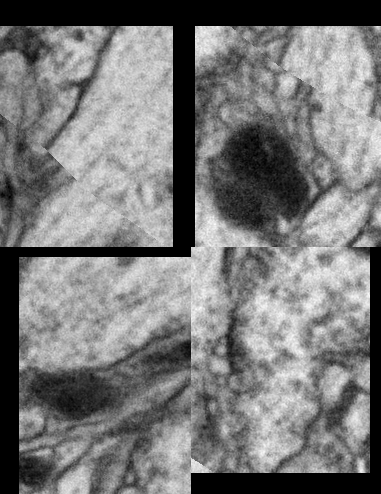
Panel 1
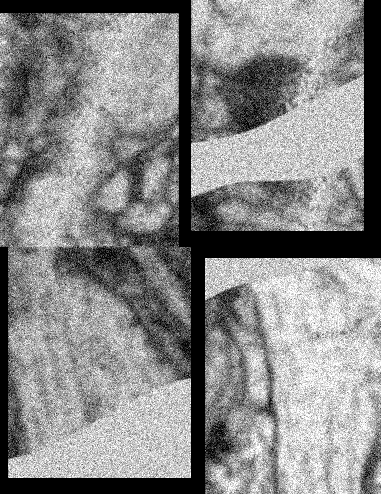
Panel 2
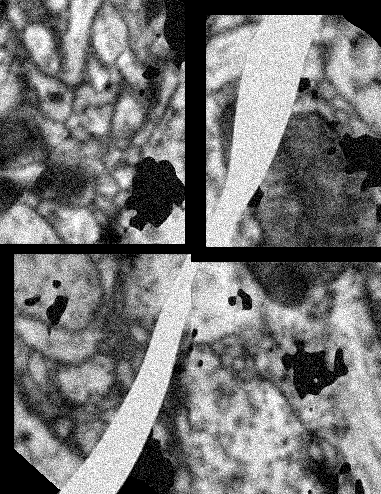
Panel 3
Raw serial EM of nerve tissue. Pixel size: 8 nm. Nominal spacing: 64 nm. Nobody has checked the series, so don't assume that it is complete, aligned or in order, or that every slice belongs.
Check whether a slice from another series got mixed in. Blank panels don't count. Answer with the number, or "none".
none

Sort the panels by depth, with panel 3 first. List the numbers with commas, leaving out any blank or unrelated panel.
3, 1, 2

